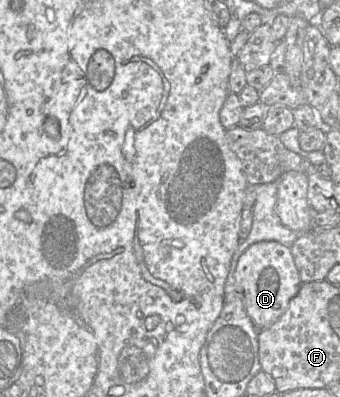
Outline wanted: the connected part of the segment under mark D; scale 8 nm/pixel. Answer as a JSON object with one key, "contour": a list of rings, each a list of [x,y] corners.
{"contour":[[[279,242],[254,243],[240,256],[237,262],[235,288],[242,295],[245,310],[258,330],[269,327],[283,315],[301,285],[291,247],[284,246]]]}

